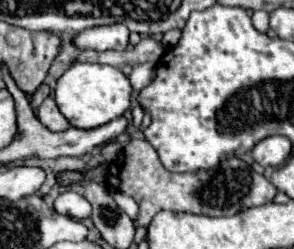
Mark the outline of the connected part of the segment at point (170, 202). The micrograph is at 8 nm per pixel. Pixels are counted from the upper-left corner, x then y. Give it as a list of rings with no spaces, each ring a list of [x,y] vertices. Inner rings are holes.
[[[128,140],[118,158],[108,166],[106,186],[118,190],[126,196],[132,196],[140,208],[134,226],[148,226],[154,214],[160,210],[178,210],[204,216],[232,216],[252,206],[262,206],[272,202],[276,188],[272,182],[256,174],[244,160],[232,156],[226,158],[216,170],[198,170],[196,174],[176,174],[168,172],[156,150],[148,140]]]

